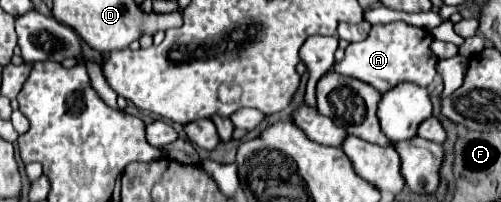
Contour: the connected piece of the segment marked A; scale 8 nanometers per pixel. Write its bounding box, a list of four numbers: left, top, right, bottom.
[333,22,437,92]

